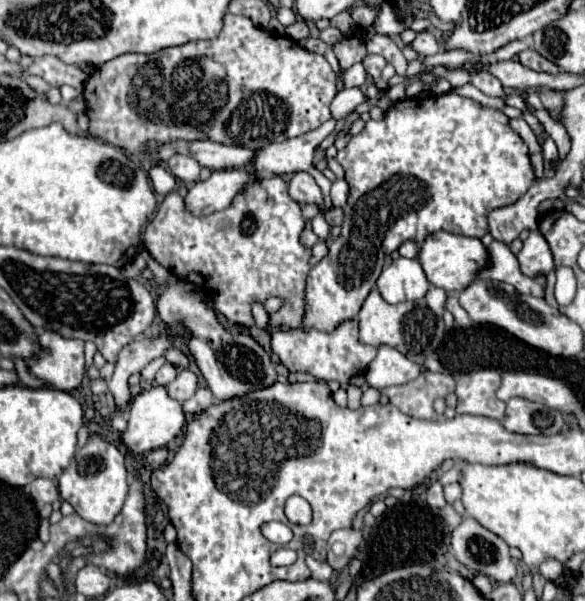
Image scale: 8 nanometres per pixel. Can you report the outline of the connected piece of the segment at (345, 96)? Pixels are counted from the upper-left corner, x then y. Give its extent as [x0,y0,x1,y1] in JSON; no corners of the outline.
[330,88,366,120]

